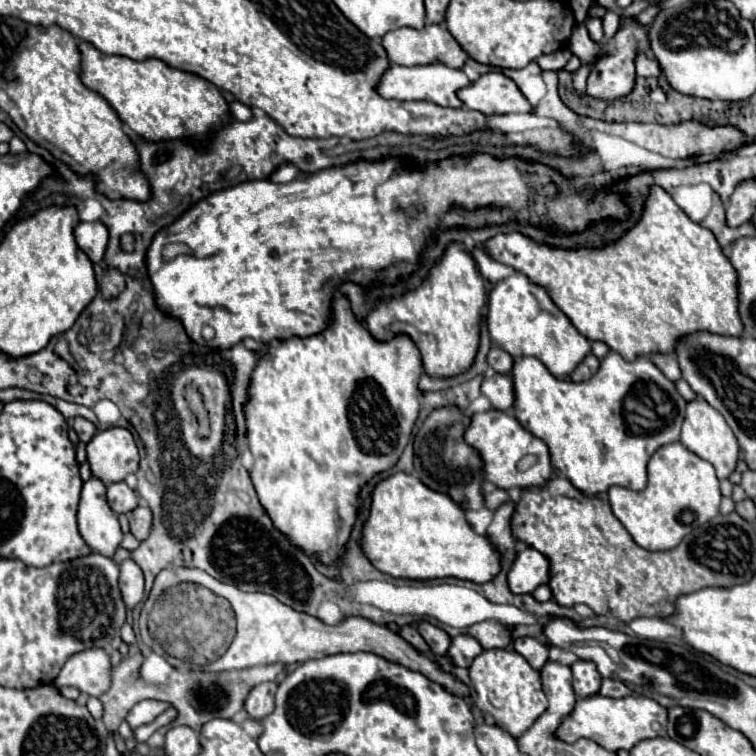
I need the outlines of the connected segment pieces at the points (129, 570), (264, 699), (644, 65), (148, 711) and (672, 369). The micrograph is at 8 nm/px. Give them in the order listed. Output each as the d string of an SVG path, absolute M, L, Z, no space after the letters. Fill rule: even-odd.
M132 558L120 564L120 590L122 600L126 602L128 608L134 608L144 598L144 576L140 566Z
M260 682L250 690L250 694L244 702L244 708L248 710L248 714L252 718L262 720L264 716L274 712L274 692L276 692L276 688L278 688L276 682Z
M638 54L636 72L638 72L638 76L662 76L662 68L658 66L658 60L654 56L646 56L646 54Z
M142 700L142 702L138 702L138 704L130 710L130 714L128 714L126 722L130 724L130 728L132 728L132 730L136 730L138 726L150 724L156 716L160 716L160 714L162 714L164 710L168 710L168 708L170 708L170 704L168 704L168 702Z
M656 352L656 354L650 356L650 360L652 360L652 362L666 374L666 378L670 378L670 380L678 380L678 378L682 378L680 368L678 368L678 362L676 362L676 358L674 358L672 354Z

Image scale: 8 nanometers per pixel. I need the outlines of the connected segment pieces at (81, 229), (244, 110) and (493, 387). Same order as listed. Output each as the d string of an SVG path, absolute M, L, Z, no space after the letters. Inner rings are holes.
M78 222L74 238L92 262L102 262L108 246L108 230L102 222Z
M238 100L230 102L230 104L228 104L228 108L230 108L230 116L232 116L234 120L244 122L244 120L250 120L250 118L252 118L252 110L250 110L246 104L238 102Z
M494 374L490 378L484 378L480 390L496 410L510 410L514 404L514 388L510 376Z

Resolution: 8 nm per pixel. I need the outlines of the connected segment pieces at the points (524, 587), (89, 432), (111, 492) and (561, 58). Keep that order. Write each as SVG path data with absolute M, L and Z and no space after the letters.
M534 548L520 550L508 570L508 586L512 594L532 594L540 584L546 584L548 578L550 564Z
M74 418L74 420L72 420L72 428L76 430L76 434L78 434L78 438L80 438L82 442L88 442L88 440L96 434L94 424L88 422L86 418Z
M124 482L110 484L108 490L106 490L106 498L108 498L110 508L112 508L116 514L132 512L132 510L138 506L138 496L136 496L136 492L134 492L132 488L128 488Z
M562 48L562 50L556 50L552 54L544 54L542 58L538 58L538 66L542 70L562 70L566 66L566 62L570 60L570 50L568 48Z

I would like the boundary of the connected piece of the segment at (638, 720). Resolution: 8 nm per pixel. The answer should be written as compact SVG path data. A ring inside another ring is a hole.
M600 694L578 698L572 714L562 722L556 736L564 742L576 742L578 738L590 738L606 750L630 750L640 740L666 736L666 714L668 708L660 706L646 696L626 696L626 698L606 698Z

